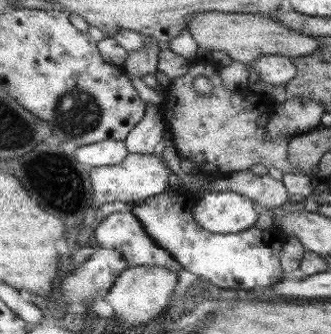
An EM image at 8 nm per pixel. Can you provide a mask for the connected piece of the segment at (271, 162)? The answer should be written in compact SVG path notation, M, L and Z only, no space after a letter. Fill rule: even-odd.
M196 59L192 62L192 64L187 69L187 72L182 75L182 77L175 77L172 80L170 80L168 86L166 87L164 92L164 99L163 99L163 107L161 107L160 111L162 111L162 119L164 125L166 125L166 129L171 134L171 142L173 143L173 147L175 148L175 151L177 152L177 155L180 157L180 159L187 159L188 161L191 161L191 163L194 165L194 170L199 173L206 174L208 176L221 176L221 175L228 175L232 172L236 171L242 171L247 170L250 165L264 165L266 168L274 167L274 169L278 169L280 173L288 173L288 172L294 172L300 173L300 171L297 171L295 167L292 167L287 160L286 157L286 148L287 148L287 141L290 139L290 136L283 136L283 137L275 137L275 139L270 139L267 137L267 134L264 131L264 124L268 121L268 118L270 118L270 113L272 113L272 109L264 109L264 119L262 119L262 109L248 109L248 97L254 97L254 95L249 95L249 90L243 90L232 93L231 91L228 91L227 89L223 88L223 81L222 78L219 76L219 71L221 69L221 66L218 64L212 62L211 60L207 59ZM198 76L204 76L207 77L210 80L210 83L213 85L212 93L210 95L205 95L204 97L200 97L197 95L197 93L193 90L193 79Z

